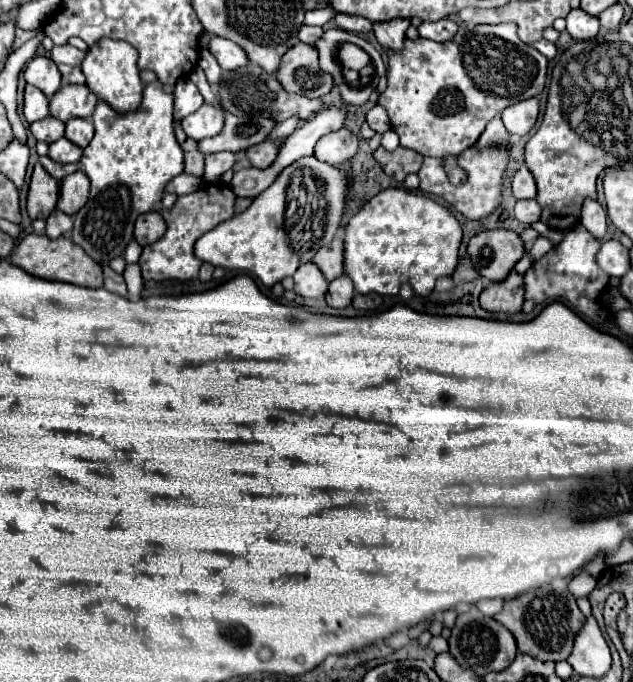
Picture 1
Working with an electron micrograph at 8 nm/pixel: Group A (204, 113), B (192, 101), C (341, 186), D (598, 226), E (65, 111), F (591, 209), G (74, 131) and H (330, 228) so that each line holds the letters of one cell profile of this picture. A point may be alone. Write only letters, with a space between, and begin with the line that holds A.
A
B
C H
D F
E
G

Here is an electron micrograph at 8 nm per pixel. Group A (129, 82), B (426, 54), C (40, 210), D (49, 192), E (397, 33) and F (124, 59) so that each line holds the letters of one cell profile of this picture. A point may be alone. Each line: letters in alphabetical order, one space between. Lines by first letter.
A F
B
C D
E

